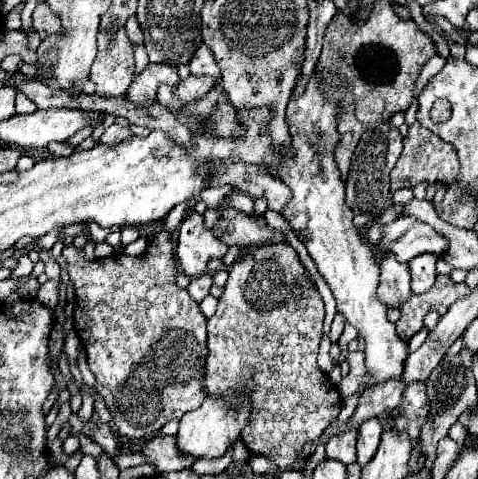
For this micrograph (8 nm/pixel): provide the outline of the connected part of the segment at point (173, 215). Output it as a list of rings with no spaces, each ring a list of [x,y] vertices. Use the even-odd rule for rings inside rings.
[[[186,202],[175,206],[165,217],[164,225],[167,231],[173,231],[182,222],[185,215],[185,210],[189,208]]]

